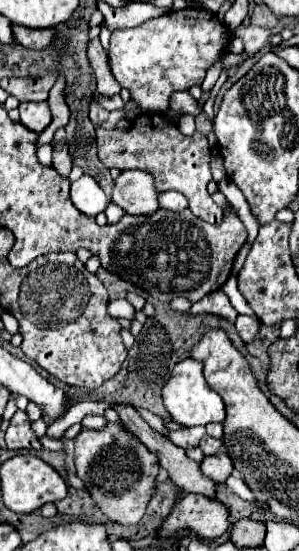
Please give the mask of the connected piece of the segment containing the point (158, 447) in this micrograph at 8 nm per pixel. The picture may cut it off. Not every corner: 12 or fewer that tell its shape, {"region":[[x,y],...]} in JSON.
{"region":[[131,406],[119,416],[159,458],[169,478],[193,494],[215,496],[199,462],[155,432]]}

